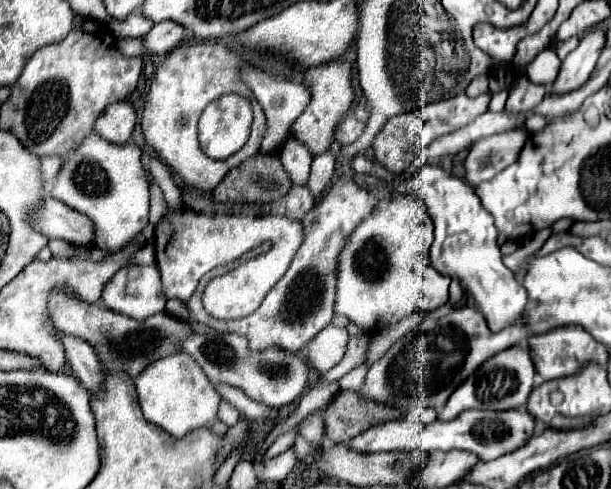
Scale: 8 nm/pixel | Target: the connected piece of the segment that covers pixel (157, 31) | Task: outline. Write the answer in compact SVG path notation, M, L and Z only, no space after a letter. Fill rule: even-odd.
M162 21L152 27L152 31L144 37L144 43L150 55L166 55L168 51L182 45L186 39L186 29L174 21Z

